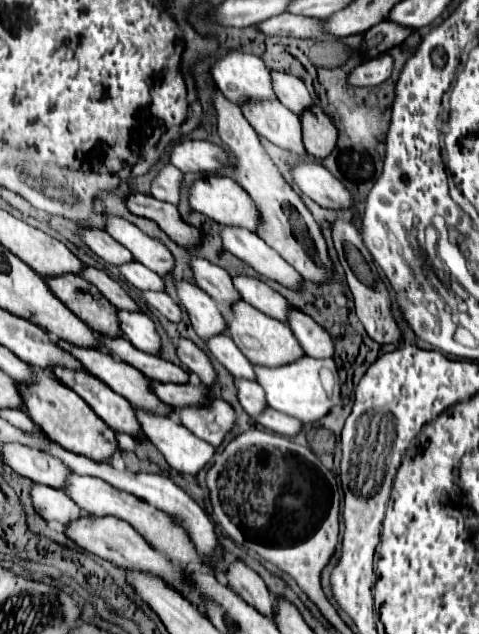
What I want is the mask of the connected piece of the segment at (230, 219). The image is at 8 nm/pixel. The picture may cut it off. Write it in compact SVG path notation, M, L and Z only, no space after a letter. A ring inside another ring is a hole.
M209 175L209 177L203 177L203 179L195 181L191 191L189 191L189 199L191 199L191 207L195 211L215 219L221 225L235 225L235 227L251 229L253 233L259 229L259 221L261 221L259 209L253 205L247 191L241 189L241 185L237 185L231 177Z

